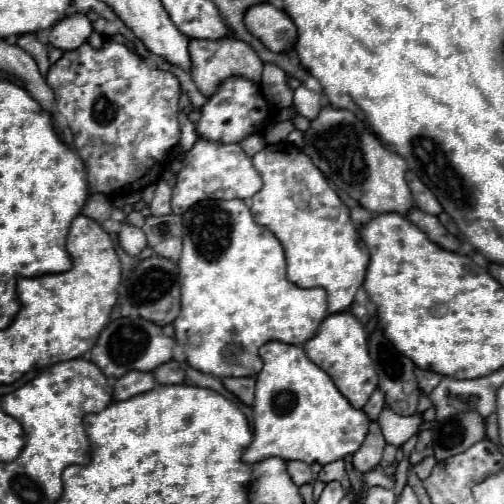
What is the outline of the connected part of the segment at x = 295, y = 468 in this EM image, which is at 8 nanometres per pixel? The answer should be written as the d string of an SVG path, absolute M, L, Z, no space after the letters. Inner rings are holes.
M291 460L287 462L287 472L291 476L291 480L297 484L297 486L303 486L307 482L313 482L313 474L311 474L311 468L299 460Z

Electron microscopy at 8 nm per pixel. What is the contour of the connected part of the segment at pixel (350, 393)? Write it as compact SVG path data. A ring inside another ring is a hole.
M349 312L329 314L321 322L317 334L309 342L303 344L303 350L305 350L305 354L309 356L309 360L313 364L323 368L331 376L331 380L335 382L339 392L355 408L365 406L365 402L369 400L369 396L377 388L377 372L375 372L375 364L373 364L373 360L369 356L369 350L367 350L365 330L353 314L349 314Z

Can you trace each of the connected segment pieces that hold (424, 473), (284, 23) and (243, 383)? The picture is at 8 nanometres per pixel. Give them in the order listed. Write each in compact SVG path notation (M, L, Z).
M430 456L415 464L411 470L413 470L413 472L419 476L419 478L427 478L427 476L431 474L433 466L435 466L435 458Z
M269 2L247 8L243 20L247 30L273 52L289 52L297 42L297 28L293 20Z
M223 378L223 386L233 392L243 404L253 404L253 392L255 392L255 378Z

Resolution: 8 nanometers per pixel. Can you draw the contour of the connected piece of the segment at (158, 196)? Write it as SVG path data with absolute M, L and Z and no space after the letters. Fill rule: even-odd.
M163 180L157 182L155 186L155 198L149 206L151 214L153 216L165 216L165 214L171 214L171 186Z

